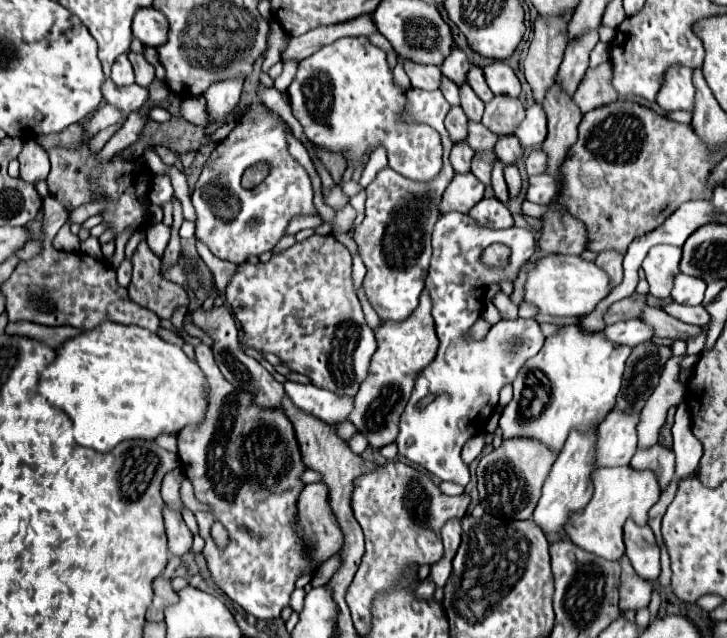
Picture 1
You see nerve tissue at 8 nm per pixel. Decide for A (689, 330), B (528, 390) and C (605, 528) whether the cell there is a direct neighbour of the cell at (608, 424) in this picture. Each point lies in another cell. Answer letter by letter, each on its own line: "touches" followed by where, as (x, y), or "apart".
A: apart
B: touches (606, 416)
C: touches (613, 466)

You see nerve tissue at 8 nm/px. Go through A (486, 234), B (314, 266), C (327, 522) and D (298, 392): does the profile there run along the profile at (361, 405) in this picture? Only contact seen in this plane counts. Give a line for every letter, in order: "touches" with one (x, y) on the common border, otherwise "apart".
A: touches (426, 366)
B: touches (369, 363)
C: apart
D: touches (352, 410)

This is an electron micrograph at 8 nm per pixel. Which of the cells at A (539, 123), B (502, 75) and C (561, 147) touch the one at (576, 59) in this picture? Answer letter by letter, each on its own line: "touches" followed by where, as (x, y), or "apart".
A: apart
B: apart
C: touches (563, 89)

